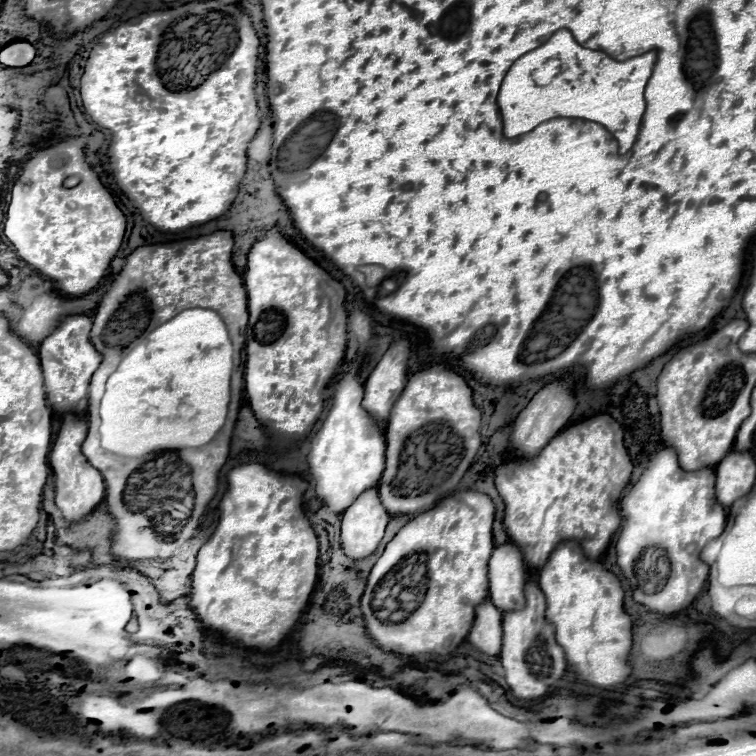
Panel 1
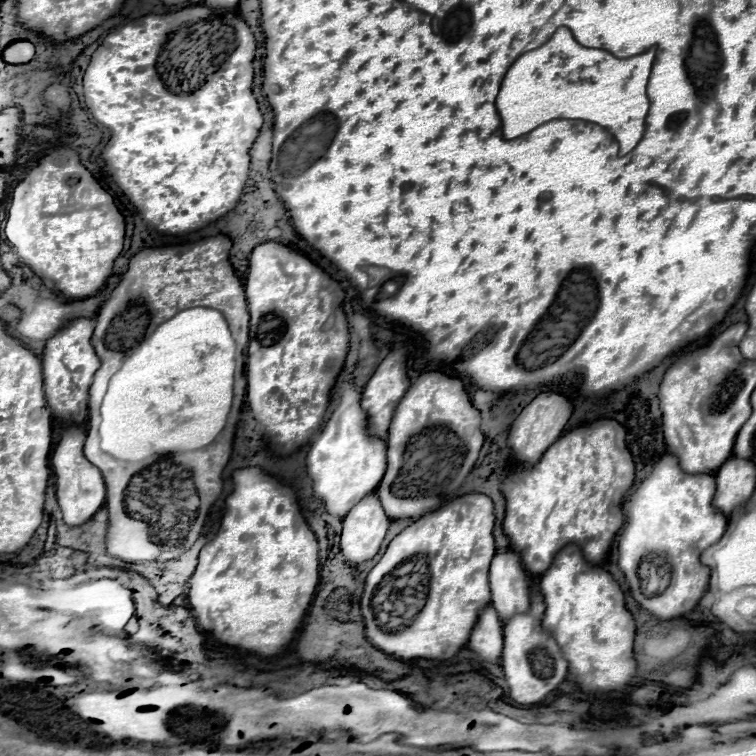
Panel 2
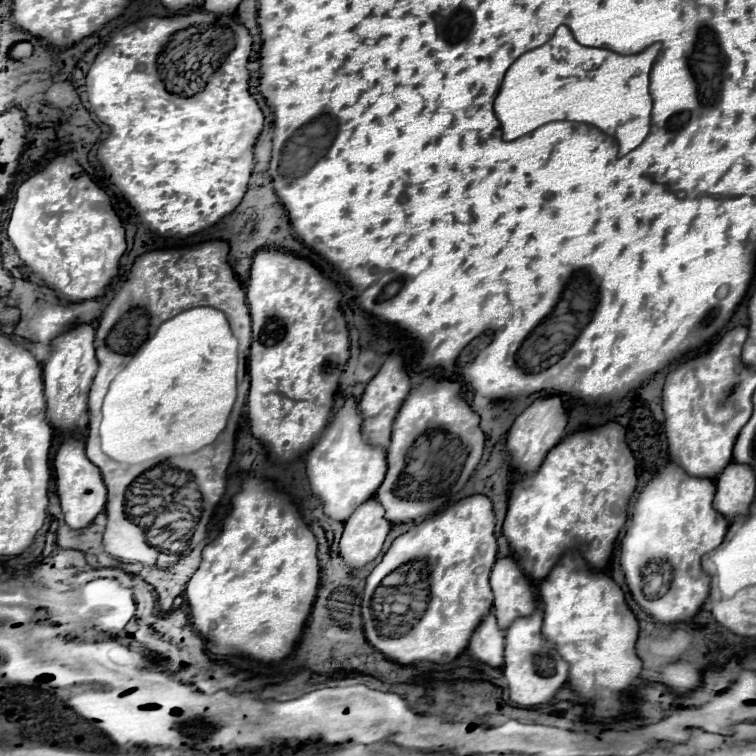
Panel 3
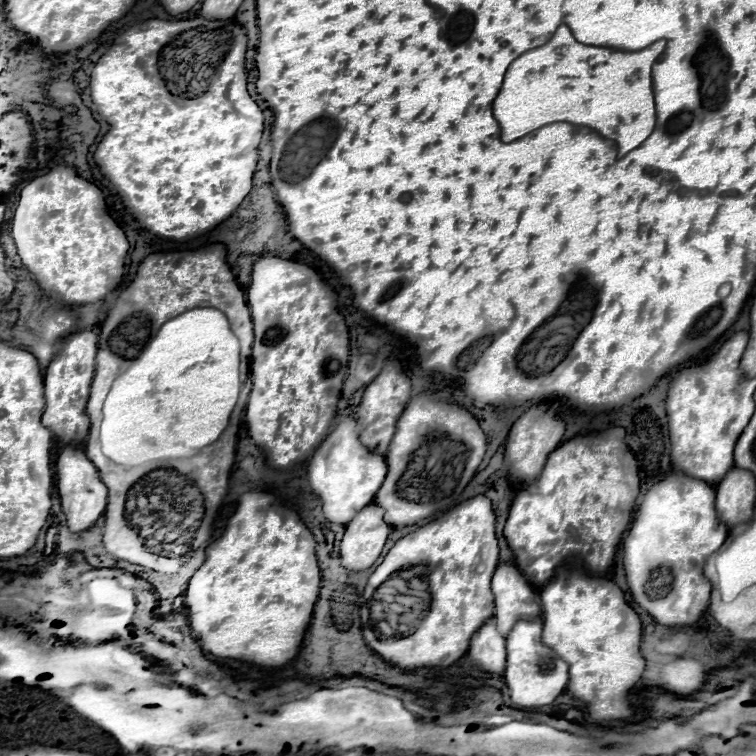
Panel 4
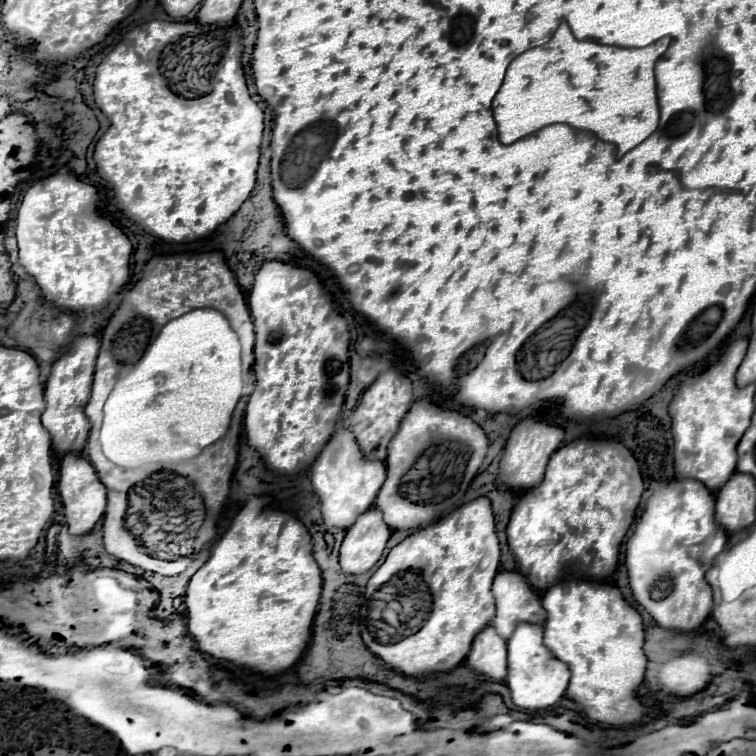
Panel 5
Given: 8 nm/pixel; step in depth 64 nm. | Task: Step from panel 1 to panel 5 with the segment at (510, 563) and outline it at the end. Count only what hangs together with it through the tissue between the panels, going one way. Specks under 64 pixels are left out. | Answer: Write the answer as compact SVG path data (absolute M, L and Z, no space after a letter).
M502 570L496 574L492 592L496 598L496 616L492 626L502 638L510 638L520 622L544 624L546 612L538 594L524 582L514 570Z

